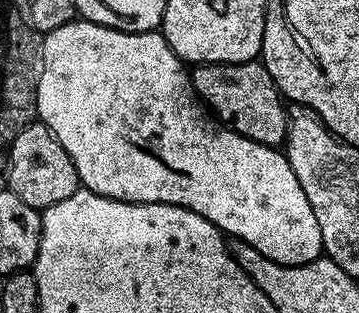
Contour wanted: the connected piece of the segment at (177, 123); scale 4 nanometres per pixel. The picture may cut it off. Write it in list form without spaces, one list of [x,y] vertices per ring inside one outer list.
[[[77,18],[66,26],[58,26],[58,30],[47,33],[44,36],[42,50],[42,70],[38,82],[36,111],[42,123],[52,131],[62,150],[70,154],[74,170],[78,170],[80,183],[87,191],[111,200],[125,200],[127,204],[173,204],[185,208],[206,218],[215,228],[220,229],[225,237],[233,241],[246,242],[254,246],[258,254],[279,264],[287,264],[289,268],[297,268],[299,264],[308,264],[312,260],[321,259],[324,250],[322,230],[318,230],[318,218],[314,218],[314,210],[310,210],[306,190],[302,190],[302,182],[298,182],[287,155],[279,147],[246,138],[209,115],[205,105],[198,99],[195,88],[192,87],[189,69],[183,60],[176,57],[174,50],[170,50],[170,46],[159,31],[120,32],[117,28],[106,27],[105,24],[95,24],[92,20]]]

